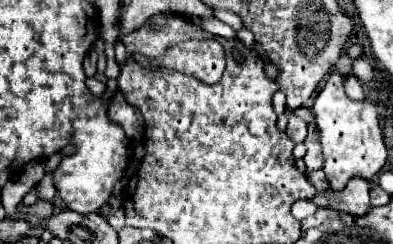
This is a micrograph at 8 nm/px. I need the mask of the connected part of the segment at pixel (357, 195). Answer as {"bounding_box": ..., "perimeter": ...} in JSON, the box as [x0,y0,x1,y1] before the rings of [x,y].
{"bounding_box":[311,181,369,215],"perimeter":[[[349,181],[347,185],[347,195],[345,191],[339,193],[318,192],[311,200],[318,207],[331,207],[331,209],[339,209],[339,211],[347,211],[351,215],[365,215],[369,211],[369,181]]]}

